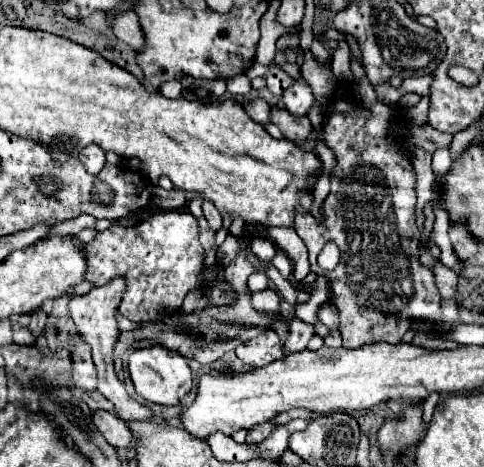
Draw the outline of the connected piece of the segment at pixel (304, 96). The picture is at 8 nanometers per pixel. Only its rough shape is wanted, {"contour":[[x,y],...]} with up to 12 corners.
{"contour":[[302,77],[284,91],[292,115],[306,115],[314,95]]}

